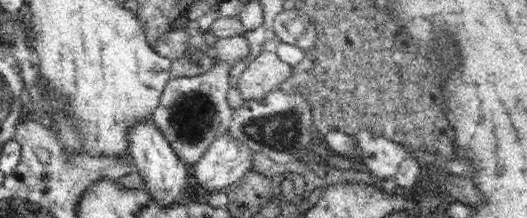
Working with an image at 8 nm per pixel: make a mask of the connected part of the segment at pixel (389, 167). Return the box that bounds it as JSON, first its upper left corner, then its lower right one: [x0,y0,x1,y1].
[356,130,410,182]

